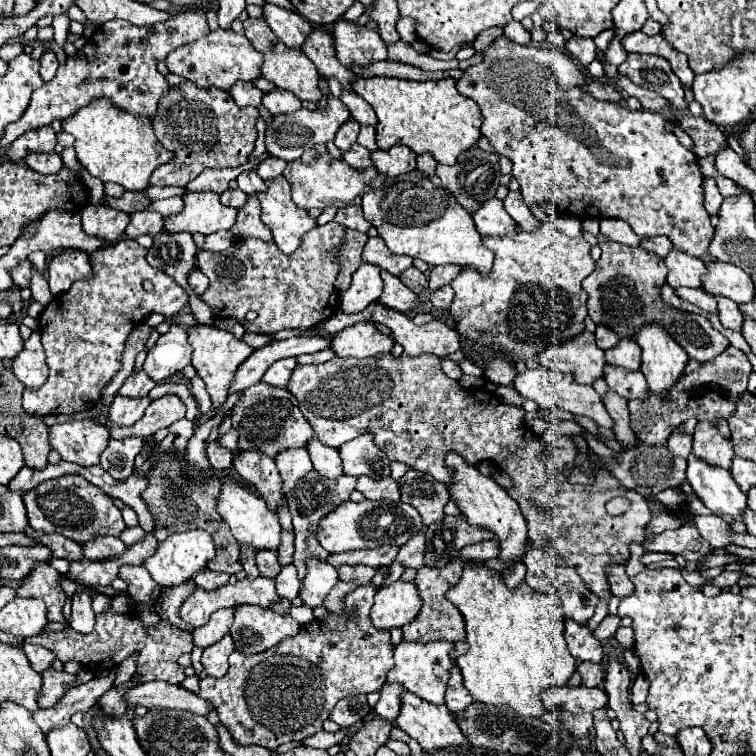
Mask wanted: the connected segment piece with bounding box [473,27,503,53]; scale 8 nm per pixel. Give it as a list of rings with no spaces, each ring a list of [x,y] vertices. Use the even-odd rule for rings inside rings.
[[[491,27],[486,31],[482,32],[476,40],[473,42],[473,47],[475,48],[476,52],[482,52],[486,49],[486,47],[496,40],[498,37],[503,35],[503,28],[502,27]]]

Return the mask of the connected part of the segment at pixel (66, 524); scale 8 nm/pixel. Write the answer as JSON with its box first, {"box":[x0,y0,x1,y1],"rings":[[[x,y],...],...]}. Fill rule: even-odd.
{"box":[24,475,126,545],"rings":[[[64,475],[40,483],[36,489],[24,493],[24,505],[32,529],[42,533],[58,533],[80,545],[92,541],[98,535],[120,537],[120,533],[126,529],[122,513],[114,505],[114,497],[100,491],[100,487],[86,483],[82,475]]]}

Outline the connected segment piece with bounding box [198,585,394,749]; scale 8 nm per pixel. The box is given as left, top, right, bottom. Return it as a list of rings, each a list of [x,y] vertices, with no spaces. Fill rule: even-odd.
[[[364,585],[356,591],[346,595],[346,611],[342,615],[330,613],[326,621],[314,619],[308,625],[300,627],[300,633],[296,637],[288,637],[282,643],[274,645],[268,651],[262,651],[258,655],[242,655],[240,651],[234,651],[230,655],[230,669],[224,677],[204,677],[200,679],[200,697],[214,703],[218,709],[220,721],[230,729],[232,737],[242,743],[258,743],[262,747],[276,749],[282,743],[288,741],[302,741],[318,731],[322,731],[322,723],[328,719],[334,705],[346,697],[356,693],[372,693],[386,683],[386,673],[392,667],[392,647],[390,647],[390,633],[374,629],[368,613],[374,603],[376,587]],[[356,609],[356,619],[348,621],[346,615]]]

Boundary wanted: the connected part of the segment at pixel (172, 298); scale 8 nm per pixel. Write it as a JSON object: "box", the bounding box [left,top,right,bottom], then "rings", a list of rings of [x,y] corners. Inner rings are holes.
{"box":[22,239,190,415],"rings":[[[122,239],[116,245],[108,245],[90,253],[90,259],[96,261],[94,277],[88,281],[76,281],[66,293],[56,295],[48,303],[48,307],[40,315],[40,333],[42,333],[42,345],[46,351],[46,363],[50,367],[50,375],[48,375],[48,381],[40,389],[32,389],[30,397],[24,397],[22,407],[28,413],[74,415],[74,413],[80,413],[98,405],[102,399],[102,389],[110,383],[110,379],[122,367],[122,353],[124,353],[126,339],[132,333],[132,329],[140,325],[152,313],[162,313],[164,317],[172,317],[188,305],[190,297],[186,289],[180,287],[166,273],[150,267],[146,263],[146,253],[148,249],[138,245],[136,239]],[[144,279],[150,279],[154,283],[154,289],[150,293],[142,289]]]}

